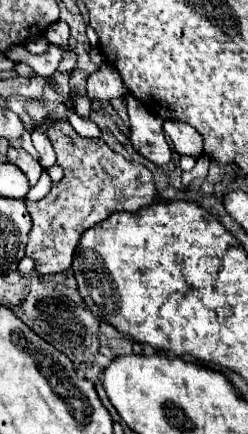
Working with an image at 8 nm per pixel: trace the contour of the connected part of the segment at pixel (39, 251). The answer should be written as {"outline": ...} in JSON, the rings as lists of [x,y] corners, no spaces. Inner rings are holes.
{"outline":[[[30,100],[26,112],[32,118],[34,128],[46,130],[48,140],[56,150],[56,164],[64,170],[64,178],[52,184],[50,194],[46,194],[36,204],[28,204],[32,216],[30,242],[26,246],[26,256],[36,262],[36,272],[42,276],[64,272],[72,266],[74,250],[80,236],[106,220],[114,212],[136,212],[154,202],[154,180],[152,172],[134,160],[126,160],[122,154],[110,150],[110,146],[100,138],[76,136],[74,128],[60,118],[52,118],[40,100]]]}

